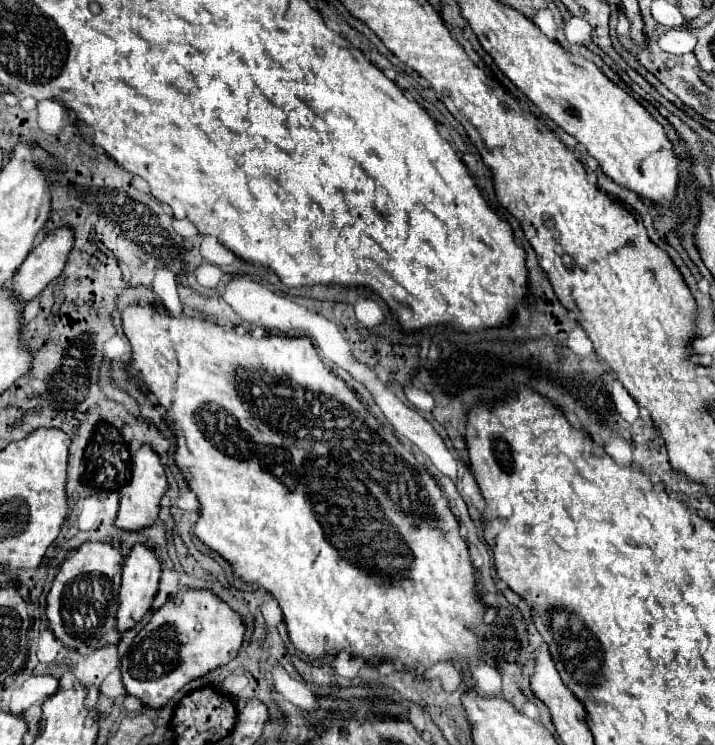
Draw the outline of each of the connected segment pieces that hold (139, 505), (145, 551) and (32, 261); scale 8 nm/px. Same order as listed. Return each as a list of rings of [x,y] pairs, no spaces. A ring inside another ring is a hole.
[[[142,444],[140,450],[136,450],[132,454],[132,476],[130,476],[130,480],[118,488],[120,510],[116,516],[116,526],[126,528],[126,530],[140,530],[140,528],[152,526],[158,518],[158,512],[160,512],[160,498],[168,492],[168,488],[170,486],[168,486],[160,456],[148,444]]]
[[[138,542],[134,544],[134,548],[130,550],[124,568],[122,568],[122,586],[120,586],[120,608],[118,608],[118,630],[130,630],[136,626],[138,620],[144,618],[144,614],[152,608],[152,600],[158,592],[158,584],[160,584],[160,576],[162,576],[162,562],[158,558],[158,554]]]
[[[56,228],[24,260],[12,278],[14,294],[28,302],[38,296],[64,268],[72,250],[72,228]]]

